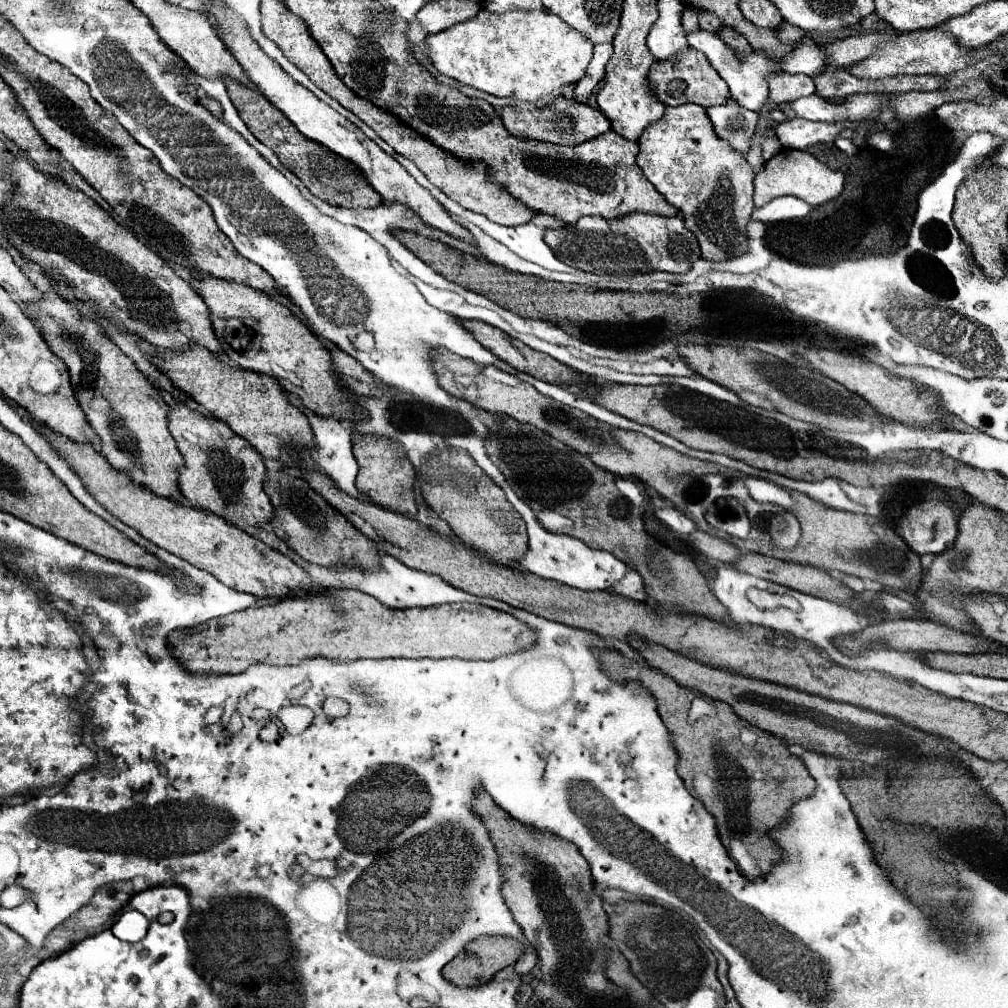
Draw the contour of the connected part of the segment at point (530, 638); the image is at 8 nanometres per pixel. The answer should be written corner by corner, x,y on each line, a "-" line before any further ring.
337,589
337,591
329,591
329,595
283,599
261,609
249,607
245,611
237,611
205,621
203,625
195,625
189,629
175,629
169,633
167,643
171,645
171,653
179,661
179,665
193,675
227,675
227,673
235,675
235,673
243,673
253,663
297,665
313,657
327,657
333,661
383,659
383,657
497,659
533,647
535,631
527,623
515,619
513,615
479,603
449,603
449,605
433,605
433,607
393,609
361,591

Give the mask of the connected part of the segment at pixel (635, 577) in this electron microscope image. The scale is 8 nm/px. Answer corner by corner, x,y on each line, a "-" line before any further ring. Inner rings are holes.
629,571
627,577
619,585
613,585
609,591
615,595
623,595
625,599
633,599
633,601
643,601
647,597
643,583
641,583
641,577
635,571

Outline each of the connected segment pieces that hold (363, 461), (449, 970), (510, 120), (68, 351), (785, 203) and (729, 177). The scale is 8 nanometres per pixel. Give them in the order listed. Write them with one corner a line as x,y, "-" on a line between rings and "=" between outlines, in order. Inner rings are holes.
355,435
353,439
353,455
359,463
357,489
371,499
375,505
381,505
389,511
403,513
407,517
417,517
417,501
415,501
415,469
411,461
405,457
403,447
397,441
377,435
=
479,937
475,941
471,941
465,951
461,951
451,963
447,963
443,967
443,977
459,987
477,987
483,983
489,983
501,969
513,965
521,953
525,953
523,945
519,945
519,941
509,939
509,937
=
557,97
551,105
537,109
537,111
519,111
519,109
505,107
505,109
501,109
499,117
501,117
503,125
507,127
507,131
515,137
537,139
537,141
565,145
565,147
575,147
575,145
589,141
593,137
599,137
601,133
607,133
611,129
611,123
599,109
593,109
585,103
569,101
565,97
=
55,291
43,293
43,297
31,305
27,315
43,331
51,351
61,357
71,371
79,403
91,427
99,433
101,453
105,459
117,471
123,471
135,485
139,483
159,497
183,503
177,481
177,469
183,465
183,457
169,433
169,405
163,401
161,391
147,381
135,363
101,331
95,321
85,319
=
777,197
769,201
767,205
753,211
753,219
763,223
777,223
787,219
799,219
805,217
811,211
811,207
797,197
=
701,105
667,107
665,115
649,125
639,137
637,165
653,187
681,211
685,227
695,233
701,245
701,257
707,261
727,261
747,253
747,223
753,211
753,171
743,153
731,149
731,145
717,137
711,121

